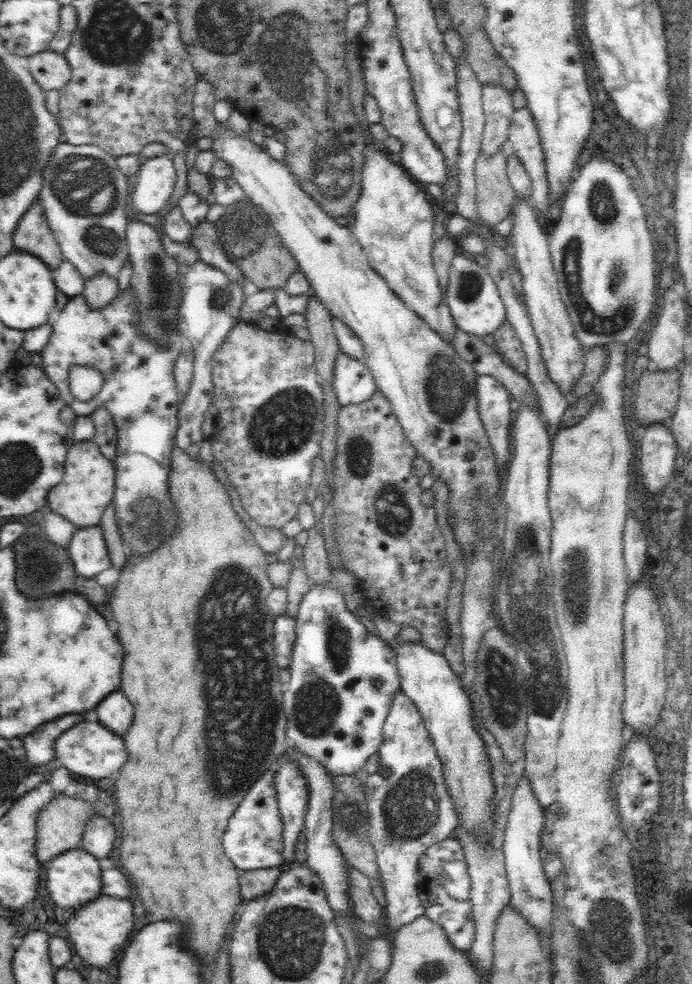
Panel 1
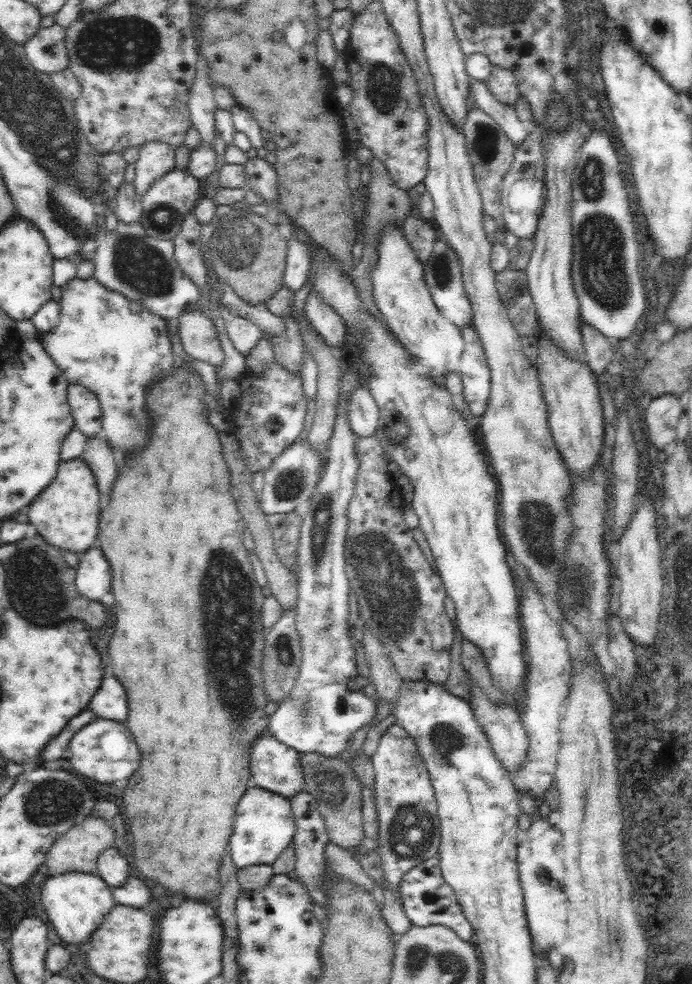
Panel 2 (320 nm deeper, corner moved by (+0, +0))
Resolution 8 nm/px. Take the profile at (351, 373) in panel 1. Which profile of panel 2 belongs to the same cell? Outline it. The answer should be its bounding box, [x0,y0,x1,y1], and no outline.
[349,383,379,436]

